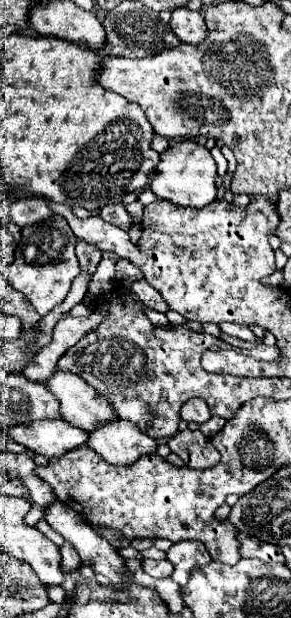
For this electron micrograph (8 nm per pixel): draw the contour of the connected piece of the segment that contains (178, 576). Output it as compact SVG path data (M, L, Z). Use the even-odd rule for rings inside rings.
M200 542L172 544L170 550L166 552L166 558L174 564L174 572L172 572L170 578L174 582L178 582L180 586L184 586L188 582L192 568L198 568L198 566L212 562L210 554L204 550L204 544L200 544Z

